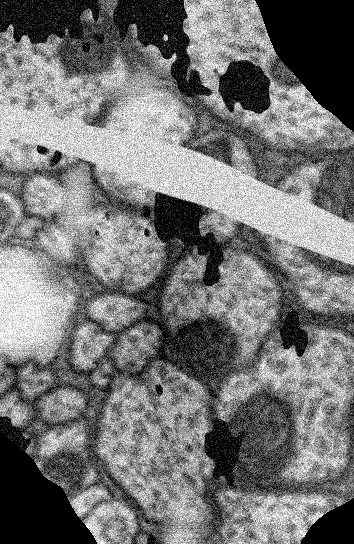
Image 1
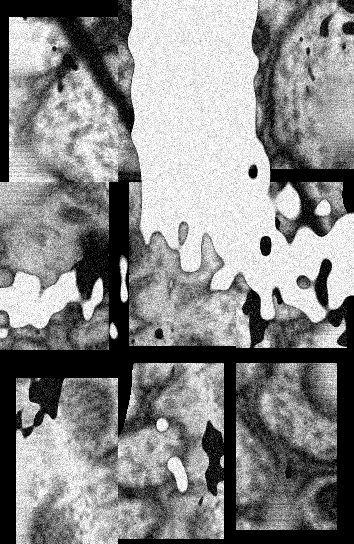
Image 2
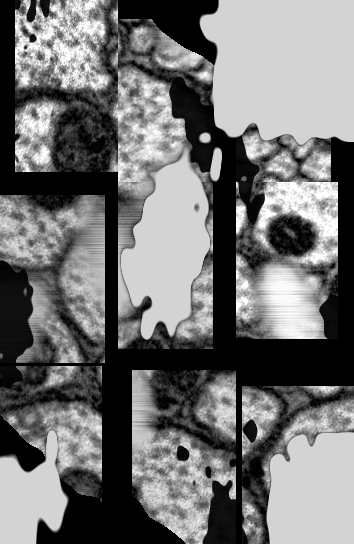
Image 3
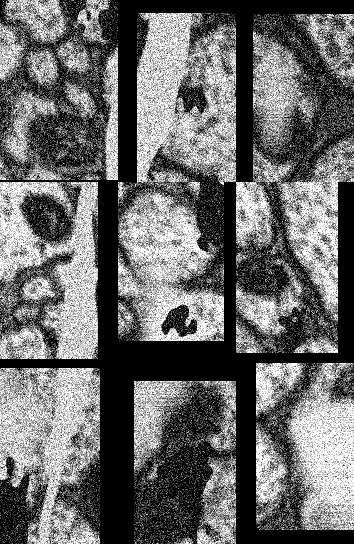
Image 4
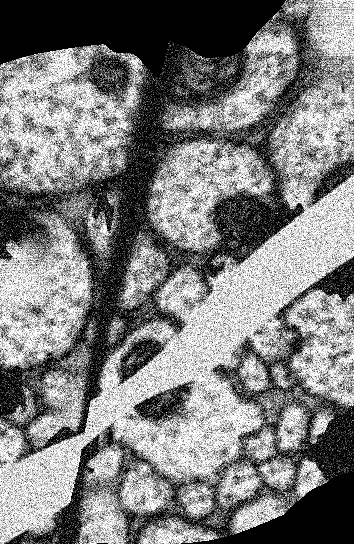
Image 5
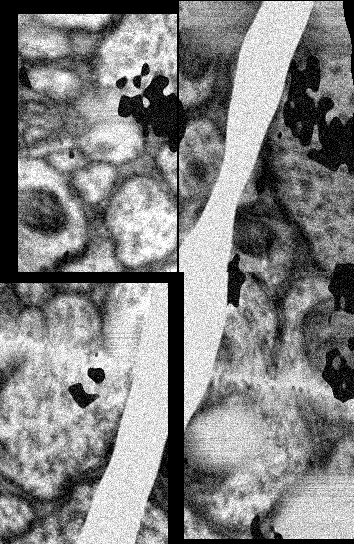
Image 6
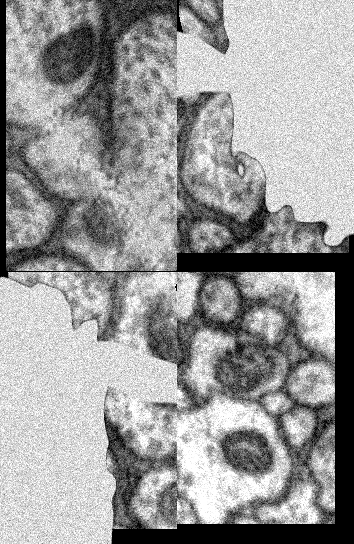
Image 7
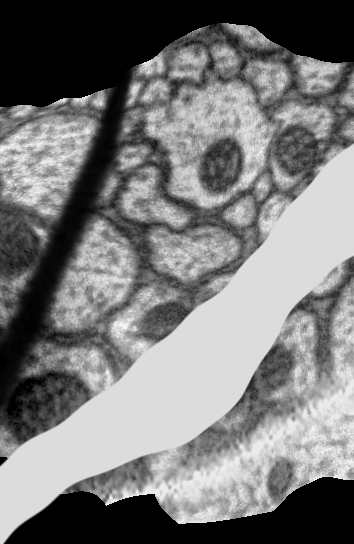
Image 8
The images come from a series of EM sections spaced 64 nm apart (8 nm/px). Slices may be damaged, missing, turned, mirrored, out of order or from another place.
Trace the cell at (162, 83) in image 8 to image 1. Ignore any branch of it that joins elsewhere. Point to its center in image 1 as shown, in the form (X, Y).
(34, 381)

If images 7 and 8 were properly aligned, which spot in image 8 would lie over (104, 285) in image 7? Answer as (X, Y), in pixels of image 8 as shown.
(89, 323)

